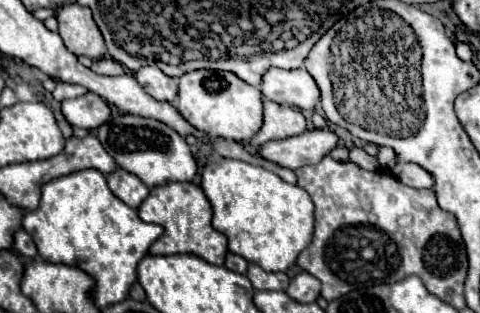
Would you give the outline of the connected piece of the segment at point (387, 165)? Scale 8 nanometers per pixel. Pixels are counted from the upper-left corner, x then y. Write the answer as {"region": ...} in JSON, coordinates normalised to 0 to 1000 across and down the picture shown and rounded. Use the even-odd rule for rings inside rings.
{"region":[[[792,470],[792,482],[788,482],[788,514],[792,514],[792,527],[800,534],[800,540],[817,540],[821,527],[825,527],[825,489],[821,489],[821,476],[813,476],[813,470]]]}

